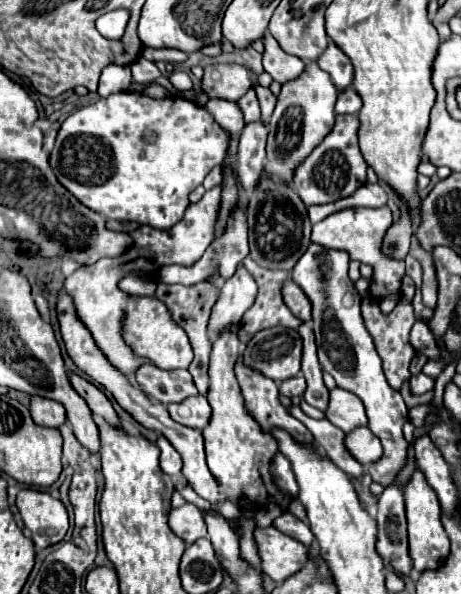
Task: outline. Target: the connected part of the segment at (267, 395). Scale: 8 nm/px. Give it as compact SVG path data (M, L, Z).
M237 358L235 362L235 376L239 380L243 398L247 402L247 410L261 424L263 430L271 432L273 426L279 426L295 434L299 442L309 444L313 440L313 434L281 406L279 386L271 378L263 378L259 370L243 366L241 358Z

